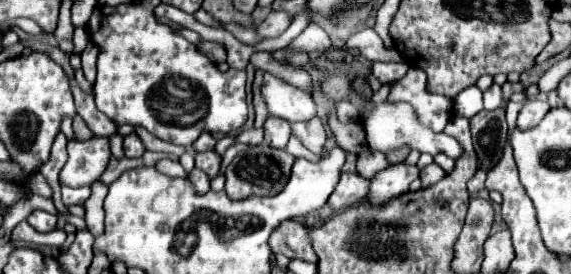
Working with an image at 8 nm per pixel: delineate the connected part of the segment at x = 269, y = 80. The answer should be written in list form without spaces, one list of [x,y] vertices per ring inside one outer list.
[[[265,73],[261,91],[263,91],[263,99],[267,103],[269,115],[273,115],[273,117],[285,119],[289,123],[309,121],[311,117],[315,117],[313,97],[271,73]]]

